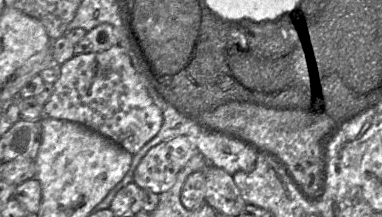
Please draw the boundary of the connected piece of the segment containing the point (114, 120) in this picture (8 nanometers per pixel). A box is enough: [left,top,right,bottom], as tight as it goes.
[44,45,163,155]

